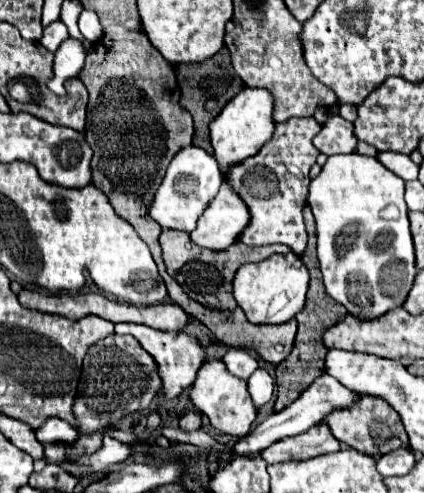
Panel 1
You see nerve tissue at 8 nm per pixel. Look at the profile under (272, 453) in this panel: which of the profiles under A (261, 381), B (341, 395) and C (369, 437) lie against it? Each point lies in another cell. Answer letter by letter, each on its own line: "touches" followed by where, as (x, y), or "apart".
A: apart
B: touches (289, 436)
C: touches (331, 432)

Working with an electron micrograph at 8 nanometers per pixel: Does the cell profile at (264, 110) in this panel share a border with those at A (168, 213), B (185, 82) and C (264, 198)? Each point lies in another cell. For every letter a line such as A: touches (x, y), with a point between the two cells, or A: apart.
A: touches (218, 164)
B: touches (217, 116)
C: touches (253, 154)

